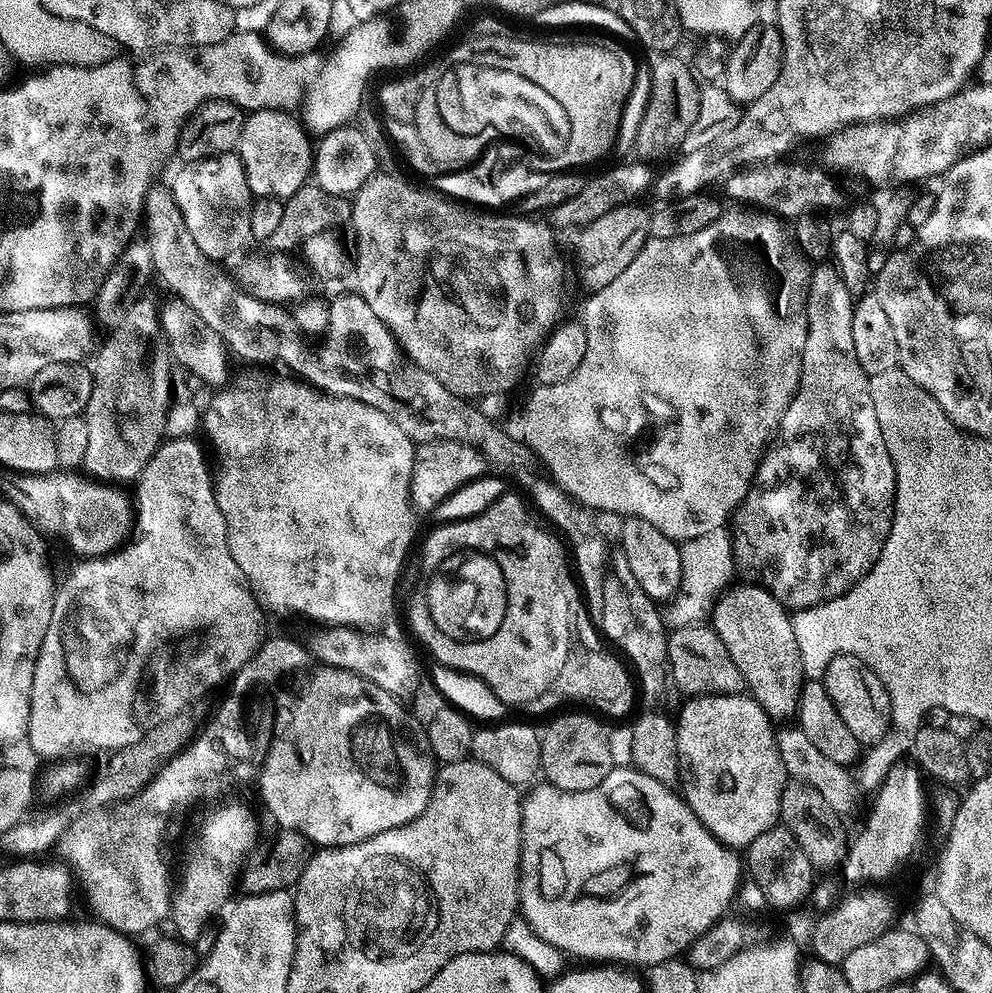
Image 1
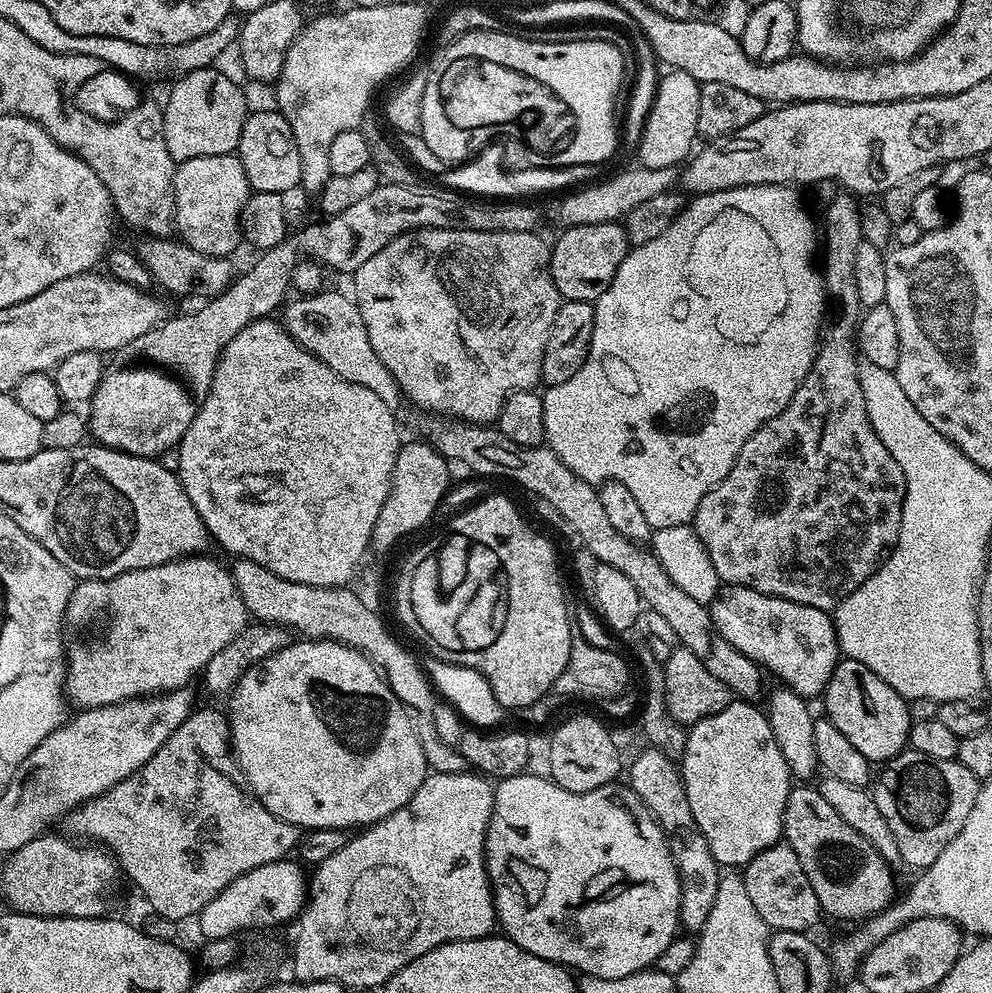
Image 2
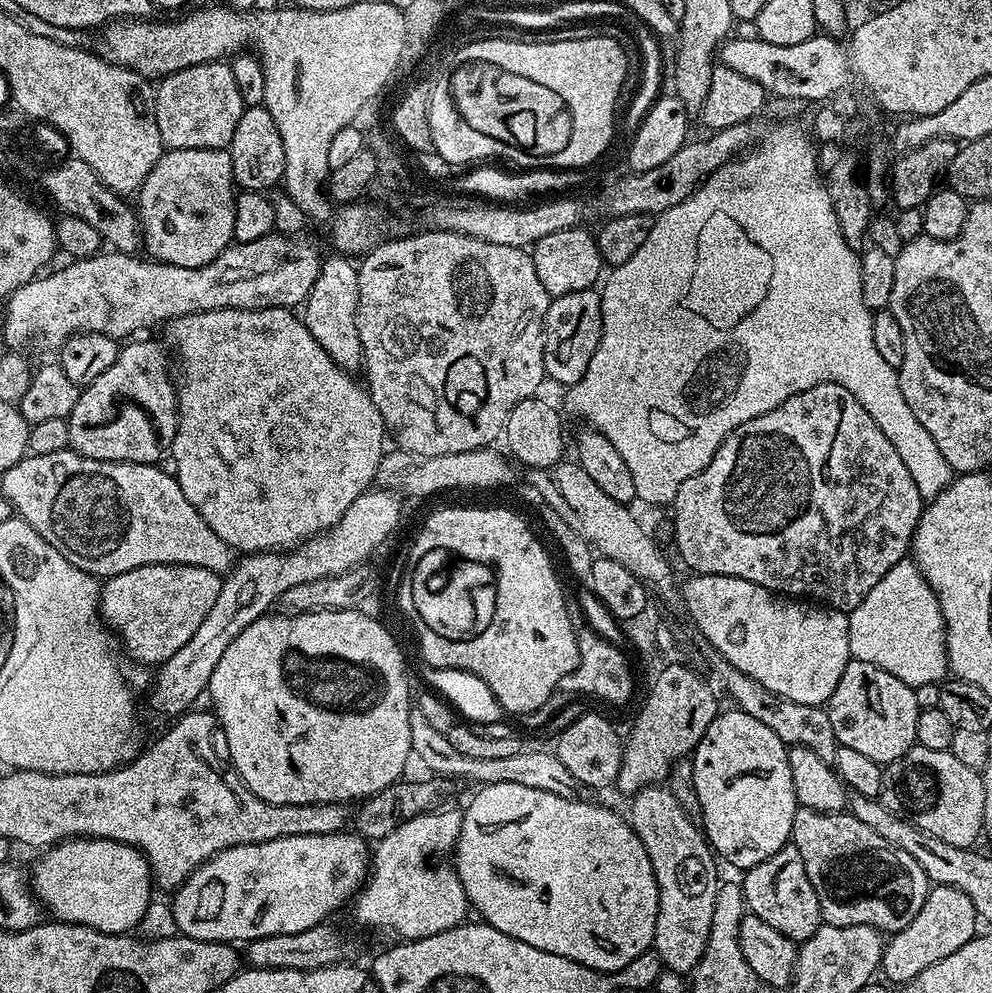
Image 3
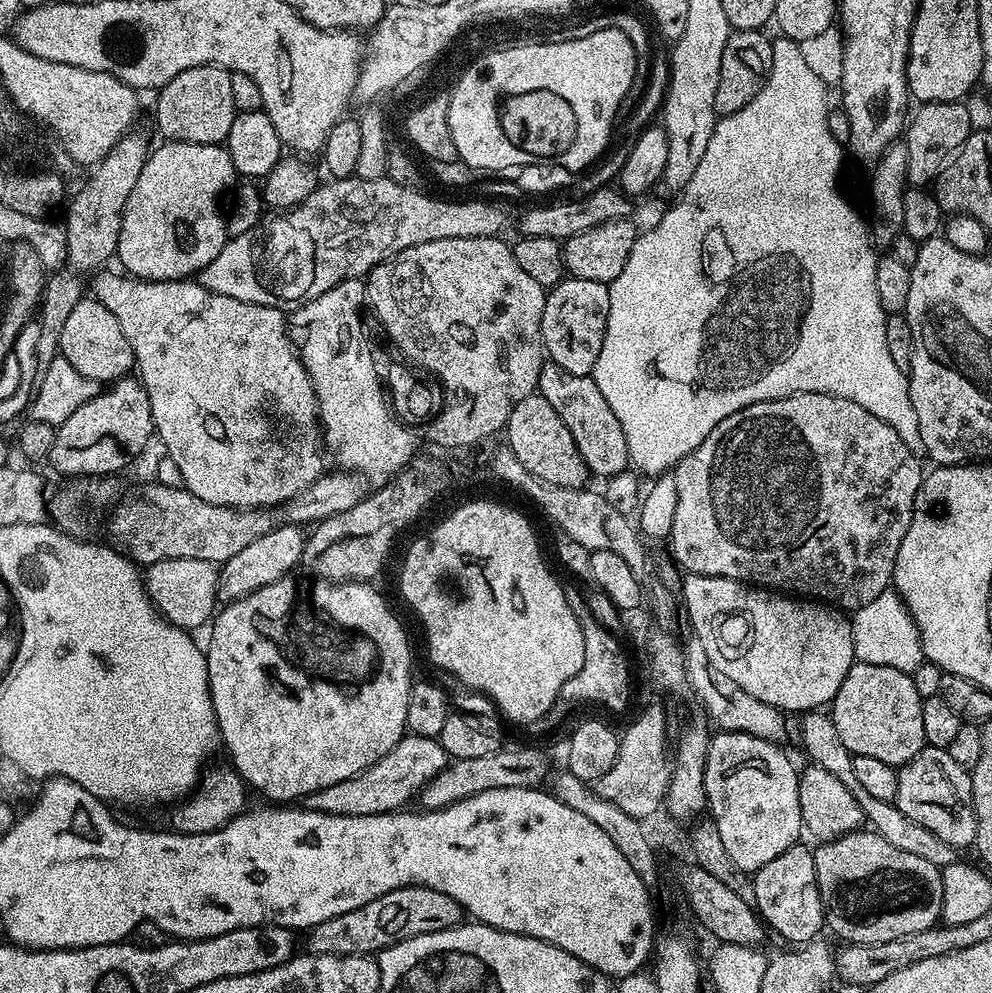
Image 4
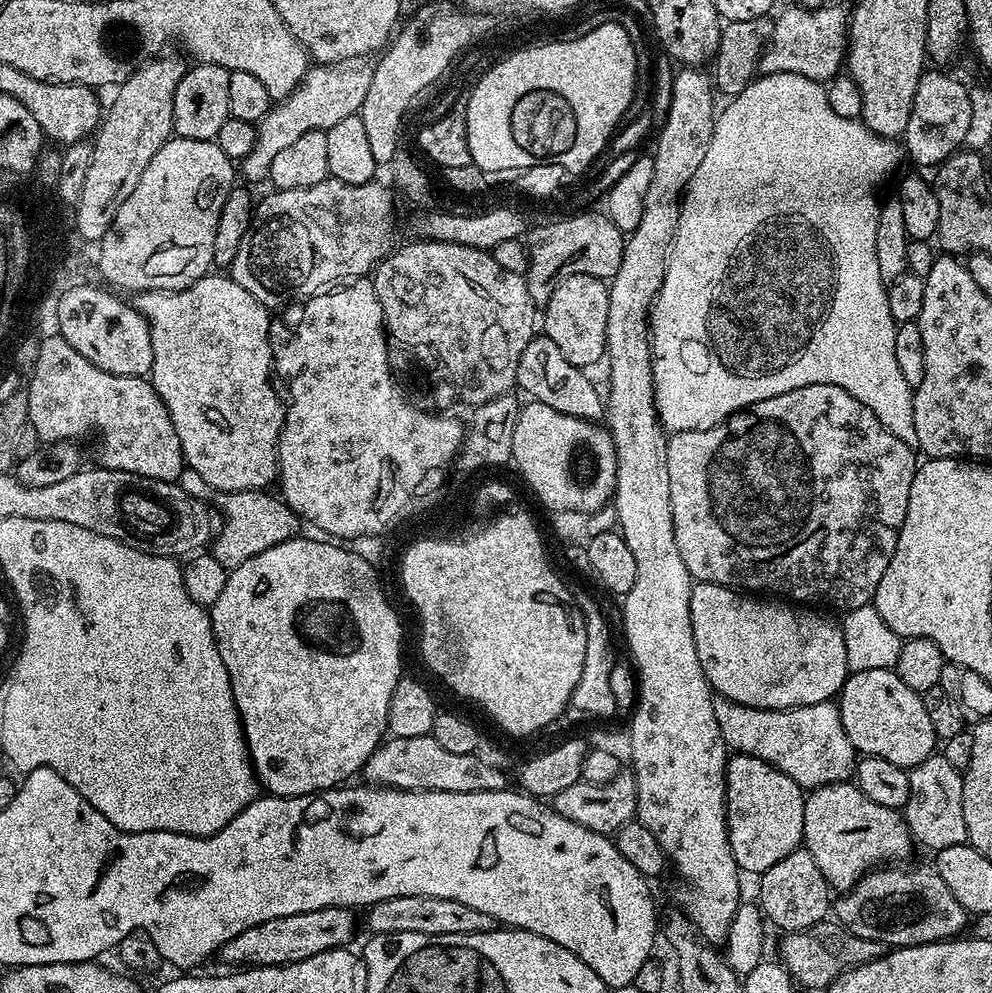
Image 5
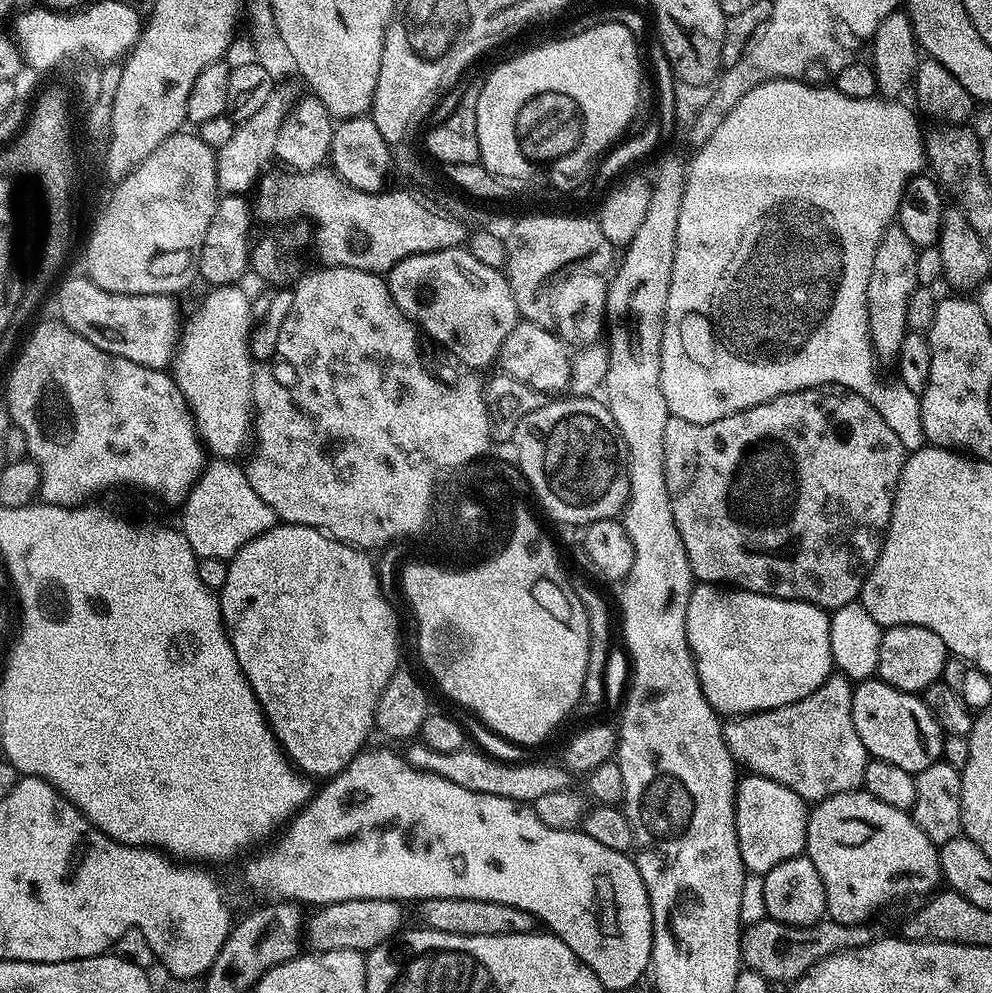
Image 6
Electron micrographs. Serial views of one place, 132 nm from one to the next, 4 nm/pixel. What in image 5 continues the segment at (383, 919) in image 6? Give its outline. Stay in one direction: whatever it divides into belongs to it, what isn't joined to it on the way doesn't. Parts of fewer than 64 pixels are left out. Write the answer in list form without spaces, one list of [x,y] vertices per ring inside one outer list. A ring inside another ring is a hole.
[[[323,908],[306,910],[282,918],[270,918],[270,922],[250,926],[242,930],[242,934],[230,938],[230,942],[222,945],[218,956],[219,959],[232,964],[228,966],[248,968],[302,962],[306,958],[314,958],[314,954],[351,945],[352,935],[356,932],[356,916],[357,913],[351,908]]]

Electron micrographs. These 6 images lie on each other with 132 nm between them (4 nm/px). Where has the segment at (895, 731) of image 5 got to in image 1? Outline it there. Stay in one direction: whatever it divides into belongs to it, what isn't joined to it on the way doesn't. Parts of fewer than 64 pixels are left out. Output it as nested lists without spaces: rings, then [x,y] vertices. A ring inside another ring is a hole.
[[[834,657],[826,666],[822,683],[826,694],[830,694],[830,702],[834,702],[834,710],[838,710],[842,722],[846,722],[860,745],[877,744],[892,727],[890,694],[886,694],[886,686],[882,686],[878,674],[871,672],[858,658]]]

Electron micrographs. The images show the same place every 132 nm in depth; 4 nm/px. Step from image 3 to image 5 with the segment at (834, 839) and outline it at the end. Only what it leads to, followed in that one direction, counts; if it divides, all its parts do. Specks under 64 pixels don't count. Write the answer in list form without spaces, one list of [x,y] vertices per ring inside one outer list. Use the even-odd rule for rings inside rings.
[[[920,864],[917,868],[904,868],[908,866],[880,866],[875,870],[869,870],[857,882],[853,888],[849,888],[846,892],[841,892],[834,900],[834,916],[841,926],[850,934],[858,934],[858,938],[870,938],[874,942],[882,942],[886,946],[892,948],[909,948],[910,946],[918,946],[919,944],[937,944],[940,940],[950,940],[961,935],[960,932],[969,927],[970,913],[958,902],[958,898],[954,898],[954,894],[950,894],[950,886],[946,886],[946,882],[942,882],[942,874],[938,874],[935,867]]]

